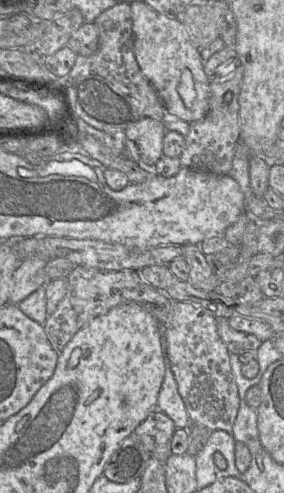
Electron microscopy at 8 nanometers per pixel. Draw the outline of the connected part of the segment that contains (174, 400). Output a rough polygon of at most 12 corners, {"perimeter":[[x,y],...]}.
{"perimeter":[[161,336],[165,376],[157,409],[173,420],[176,429],[188,429],[192,422],[178,391]]}

